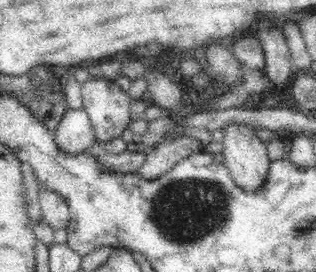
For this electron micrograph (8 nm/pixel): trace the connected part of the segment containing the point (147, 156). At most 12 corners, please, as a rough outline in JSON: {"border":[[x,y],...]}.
{"border":[[187,136],[162,140],[143,152],[133,175],[157,181],[199,142]]}

